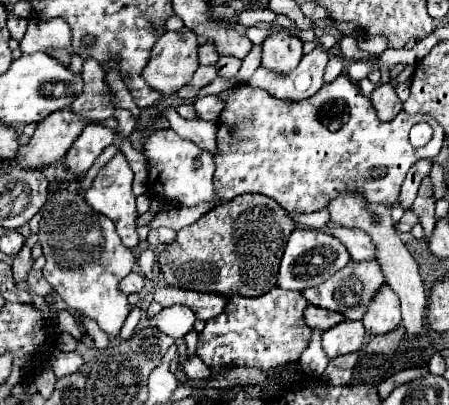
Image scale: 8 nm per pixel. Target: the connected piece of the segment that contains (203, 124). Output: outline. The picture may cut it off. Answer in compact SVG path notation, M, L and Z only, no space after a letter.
M173 107L163 109L159 115L161 119L167 119L171 123L171 129L179 133L185 139L191 139L201 149L209 153L217 153L217 143L213 139L215 135L215 123L213 121L201 121L201 119L183 119Z

